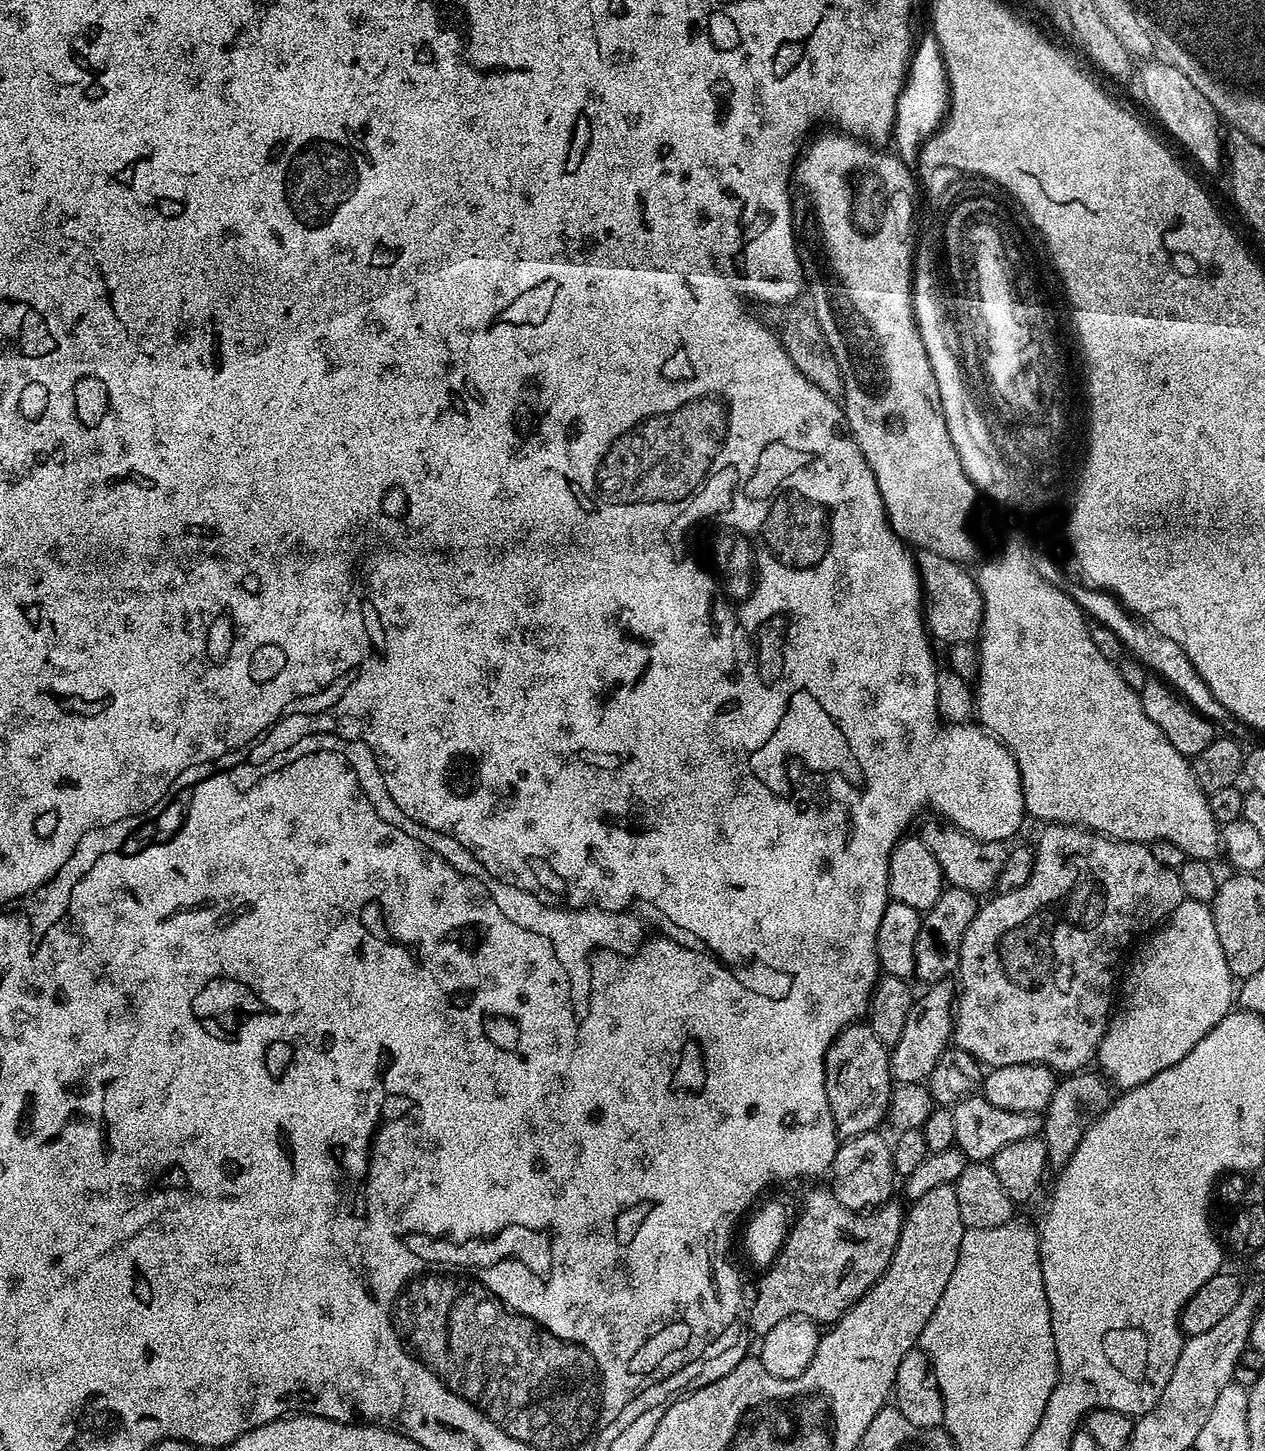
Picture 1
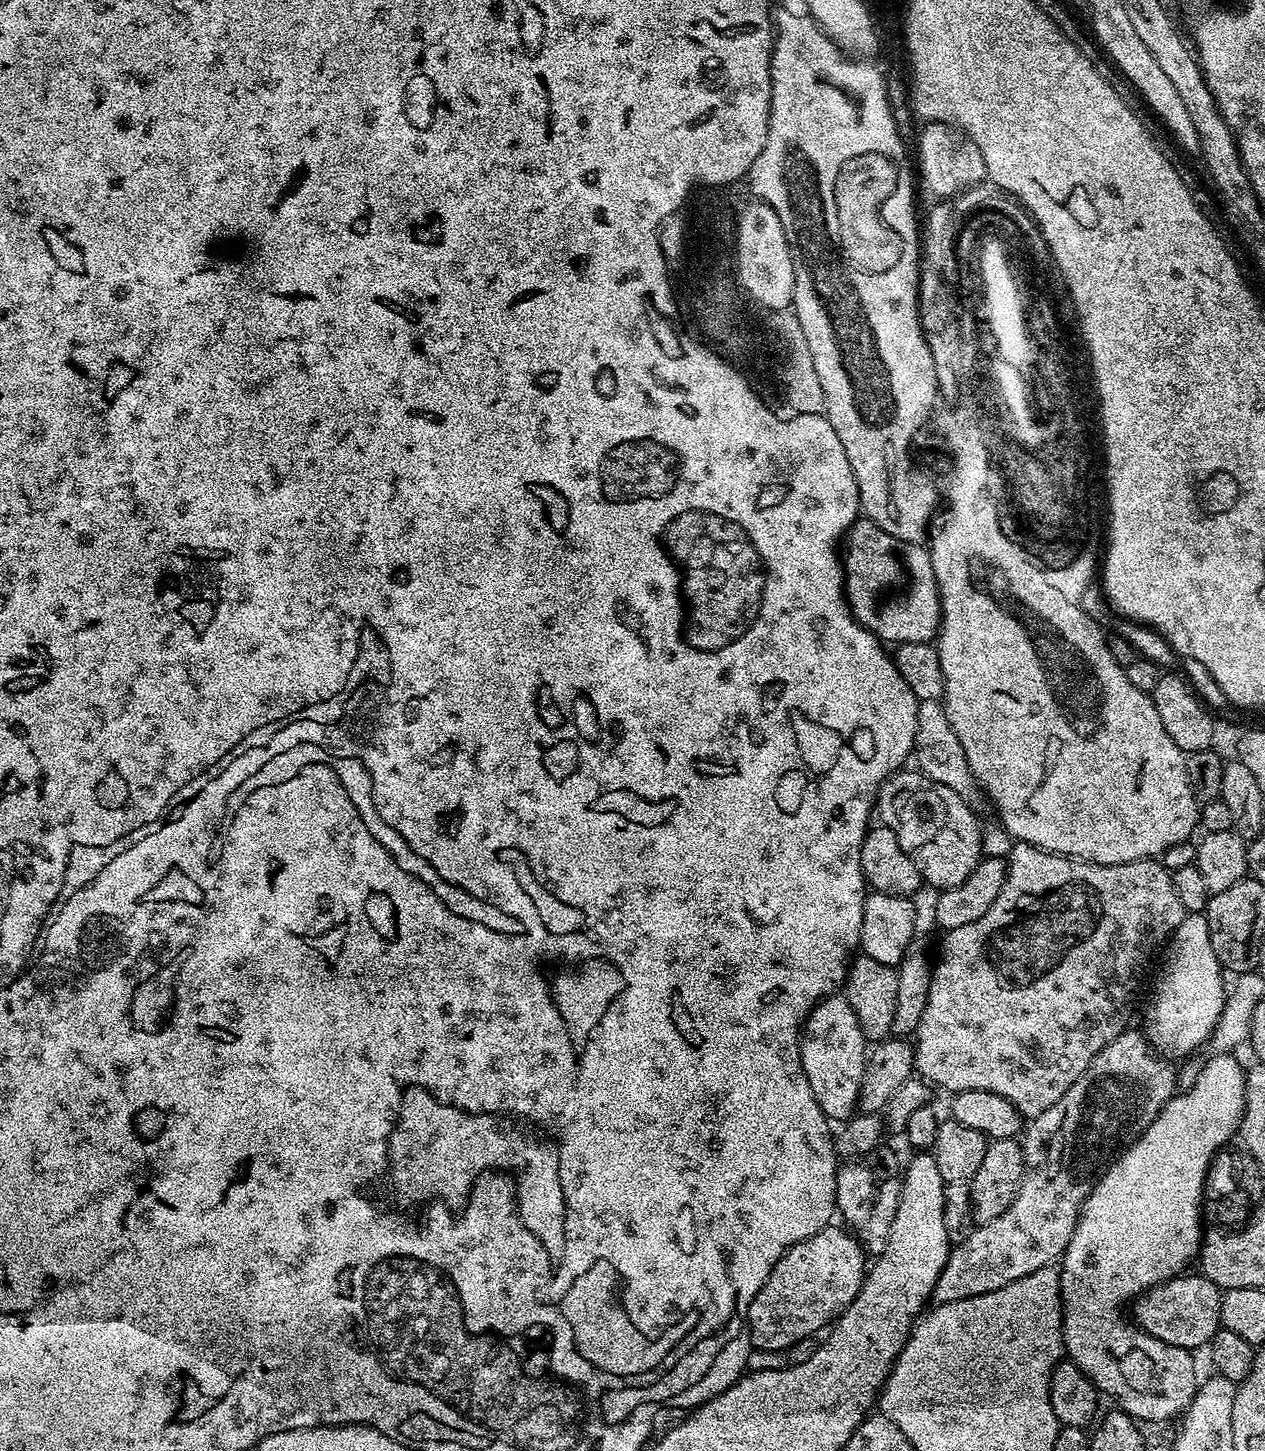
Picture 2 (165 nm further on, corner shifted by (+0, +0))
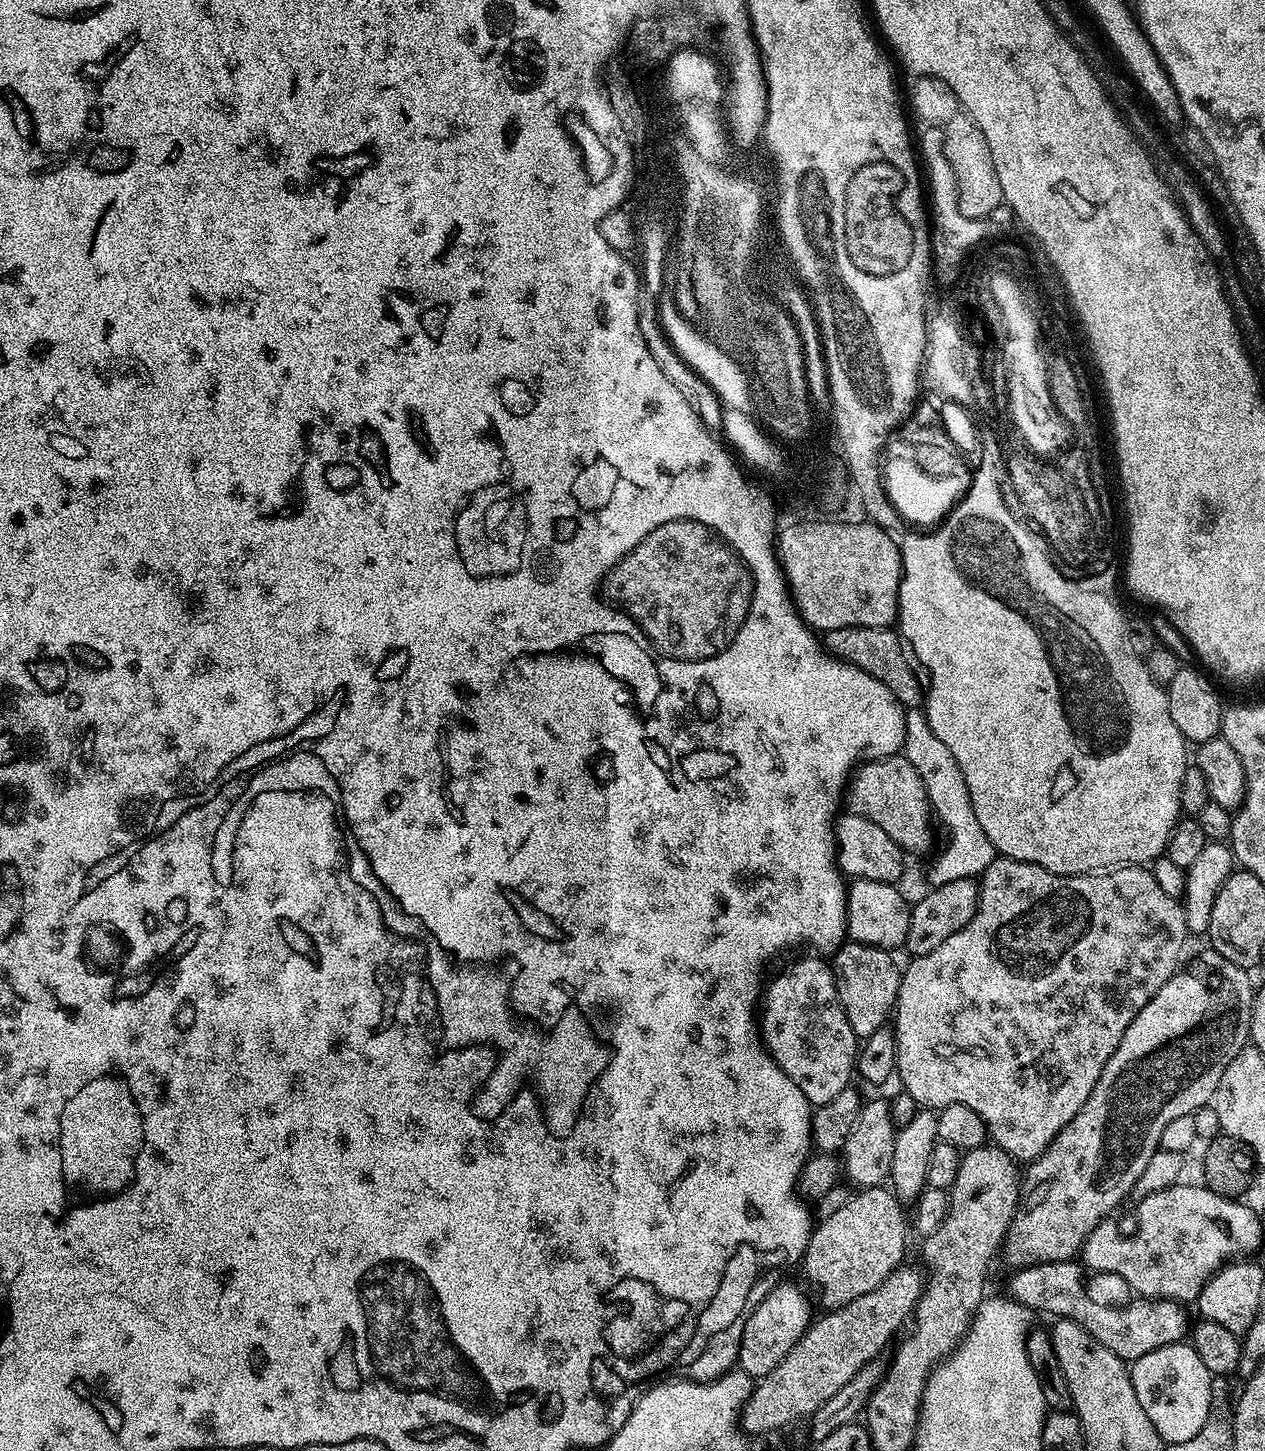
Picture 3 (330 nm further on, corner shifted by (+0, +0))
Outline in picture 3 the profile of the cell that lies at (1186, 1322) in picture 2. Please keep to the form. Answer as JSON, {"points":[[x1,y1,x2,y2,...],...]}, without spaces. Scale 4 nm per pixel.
{"points":[[1059,1260,1049,1264,1029,1264,1027,1268,1017,1268,1008,1280,1007,1295,1019,1304,1026,1305,1033,1313,1049,1312,1052,1318,1063,1318,1078,1322,1106,1350,1114,1350,1118,1358,1131,1362,1150,1354,1155,1348,1165,1348,1179,1344,1189,1335,1190,1319,1184,1313,1185,1305,1175,1300,1133,1299,1133,1304,1121,1308,1111,1308,1092,1300,1084,1289,1085,1269,1072,1260]]}

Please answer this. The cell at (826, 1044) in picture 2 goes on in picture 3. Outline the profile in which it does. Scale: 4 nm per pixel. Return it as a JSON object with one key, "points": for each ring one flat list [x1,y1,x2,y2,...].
{"points":[[816,954,808,955,812,956,804,956,801,960,794,961,789,972,784,972,781,976,774,977,773,980,771,977,767,981,762,992,762,1011,759,1013,758,1023,764,1046,772,1058,778,1062,780,1069,788,1075,790,1082,794,1082,794,1086,798,1086,798,1090,802,1090,802,1094,806,1094,809,1104,819,1106,832,1101,836,1095,842,1094,842,1090,846,1090,853,1083,858,1055,858,1037,854,1034,854,1030,850,1030,850,1022,846,1022,846,1014,842,1010,842,1002,838,998,838,990,836,989,836,976,832,973,829,961]]}

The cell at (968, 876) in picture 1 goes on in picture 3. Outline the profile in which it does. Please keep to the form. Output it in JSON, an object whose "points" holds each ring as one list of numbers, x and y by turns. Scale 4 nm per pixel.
{"points":[[903,754,861,763,847,785,846,808,851,815,870,818,882,826,905,853,924,852,932,844,934,813,928,802,928,786]]}

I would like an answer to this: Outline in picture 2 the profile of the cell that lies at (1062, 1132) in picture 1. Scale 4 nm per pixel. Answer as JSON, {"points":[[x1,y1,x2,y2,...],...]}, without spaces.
{"points":[[1129,1030,1118,1034,1118,1038,1114,1038,1097,1053,1086,1066,1085,1072,1058,1102,1030,1120,1022,1132,1024,1177,1014,1202,1002,1210,998,1218,985,1224,976,1224,973,1232,957,1248,955,1245,949,1251,946,1266,932,1291,933,1305,1002,1290,1010,1286,1010,1282,1018,1282,1018,1278,1026,1278,1026,1274,1034,1274,1034,1270,1055,1265,1063,1257,1070,1242,1070,1234,1074,1234,1076,1220,1080,1217,1080,1206,1092,1192,1098,1173,1109,1163,1110,1158,1117,1155,1121,1147,1120,1139,1131,1142,1141,1136,1165,1102,1172,1099,1177,1091,1176,1072,1168,1064,1171,1063,1154,1051,1143,1031]]}

